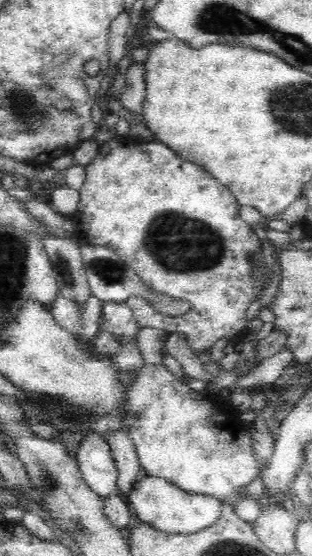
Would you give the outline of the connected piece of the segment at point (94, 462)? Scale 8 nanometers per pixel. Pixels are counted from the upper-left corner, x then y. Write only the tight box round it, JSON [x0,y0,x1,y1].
[76,430,118,497]

